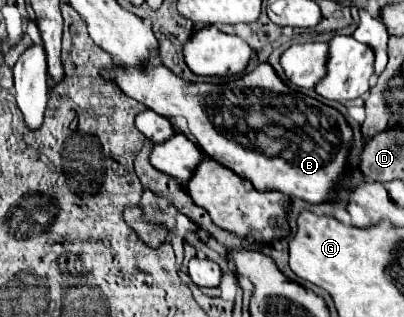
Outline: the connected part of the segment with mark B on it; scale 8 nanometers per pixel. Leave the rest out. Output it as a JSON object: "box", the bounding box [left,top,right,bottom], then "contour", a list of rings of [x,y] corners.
{"box":[102,63,354,203],"contour":[[[262,63],[254,71],[248,71],[228,83],[188,83],[164,65],[146,65],[146,69],[118,67],[116,71],[102,71],[102,75],[106,79],[114,79],[128,97],[166,117],[174,131],[184,133],[210,159],[230,167],[242,179],[250,179],[258,191],[280,191],[308,203],[334,203],[338,199],[340,183],[352,177],[348,155],[354,133],[346,117],[338,109],[290,89],[270,63]]]}

